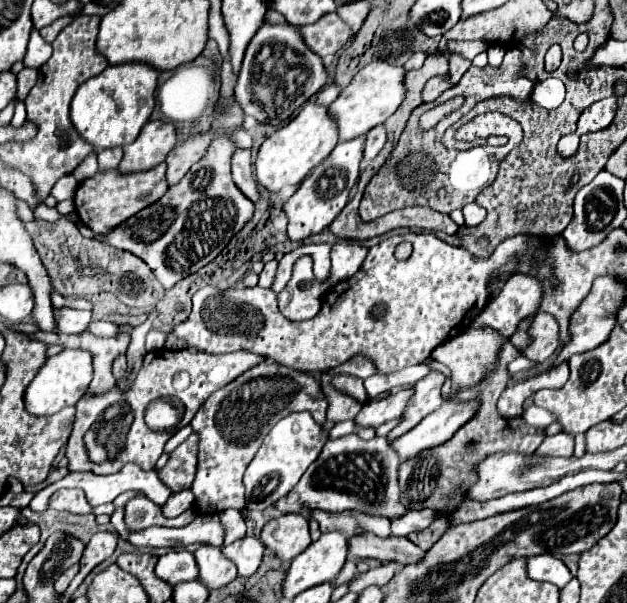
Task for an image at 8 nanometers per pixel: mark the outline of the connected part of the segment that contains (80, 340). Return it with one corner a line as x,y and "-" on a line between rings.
37,332
37,340
43,340
45,344
63,344
65,348
81,348
93,354
93,368
95,376
91,382
89,392
107,392
115,384
115,378
111,374
111,364
115,356
125,354
129,346
129,334
121,334
117,338
99,338
93,334
83,336
67,336
67,334
51,334
51,332

